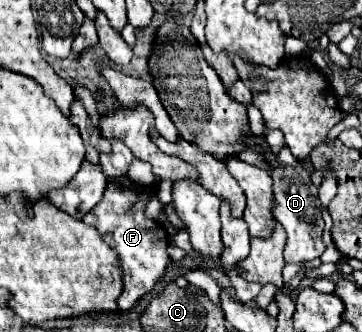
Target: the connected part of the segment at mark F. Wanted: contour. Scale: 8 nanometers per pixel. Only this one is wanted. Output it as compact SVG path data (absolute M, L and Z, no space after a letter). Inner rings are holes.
M128 175L112 177L112 179L108 179L108 185L106 185L100 205L96 205L96 209L92 209L84 217L86 223L94 225L100 231L104 243L108 243L110 249L114 249L118 253L122 281L124 281L122 295L118 297L118 307L124 311L132 309L136 305L136 301L142 299L154 287L154 283L164 275L164 269L170 263L170 257L166 253L168 233L162 229L160 223L156 223L144 215L144 209L150 203L150 199L154 197L154 193L156 193L156 189L140 185L140 183L132 181ZM128 191L138 191L140 195L128 195Z

